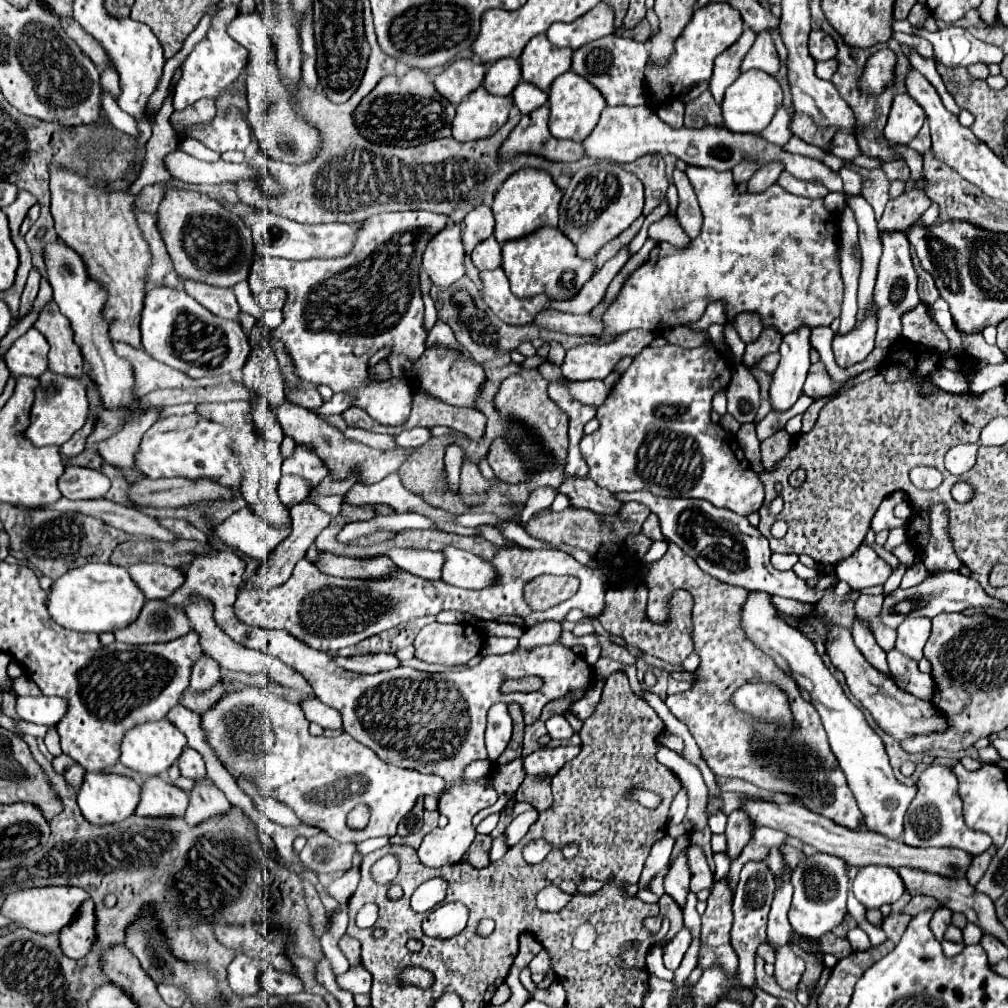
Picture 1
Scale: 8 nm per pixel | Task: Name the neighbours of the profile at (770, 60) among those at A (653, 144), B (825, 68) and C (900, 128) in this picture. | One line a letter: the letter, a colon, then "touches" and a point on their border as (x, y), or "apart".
A: apart
B: apart
C: apart

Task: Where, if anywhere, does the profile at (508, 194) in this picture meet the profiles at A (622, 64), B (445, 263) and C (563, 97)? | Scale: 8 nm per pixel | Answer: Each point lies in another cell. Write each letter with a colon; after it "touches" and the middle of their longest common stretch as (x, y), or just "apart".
A: apart
B: apart
C: apart

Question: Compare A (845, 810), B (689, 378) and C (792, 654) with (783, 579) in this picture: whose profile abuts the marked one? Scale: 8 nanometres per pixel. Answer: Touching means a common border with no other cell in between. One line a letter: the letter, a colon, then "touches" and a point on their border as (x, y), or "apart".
A: touches (707, 572)
B: touches (683, 497)
C: touches (762, 591)

